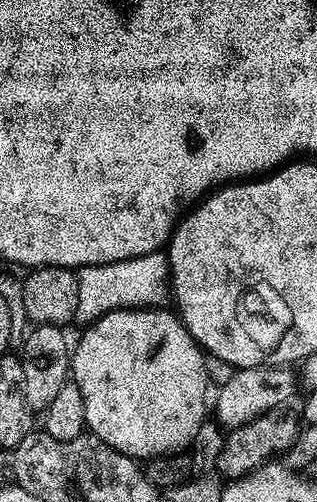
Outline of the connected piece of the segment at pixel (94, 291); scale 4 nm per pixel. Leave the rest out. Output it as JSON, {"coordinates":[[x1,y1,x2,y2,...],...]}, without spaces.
{"coordinates":[[142,256,131,257,116,264,86,265,77,270,78,306,75,308,75,322,79,322,82,327,88,327,99,321,105,313,141,310,144,301,148,301,148,304,155,308,156,305,152,297,148,297,148,293,156,289,156,273,148,273,152,281,144,281,144,269,164,269,164,283,171,286,169,265,160,265,160,261,156,261,156,265,148,265,148,261,144,261]]}

